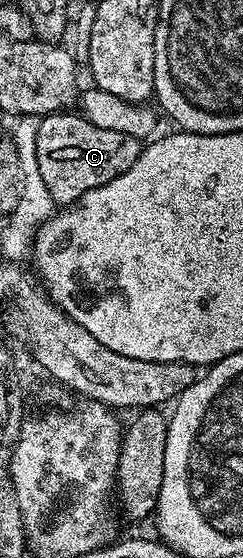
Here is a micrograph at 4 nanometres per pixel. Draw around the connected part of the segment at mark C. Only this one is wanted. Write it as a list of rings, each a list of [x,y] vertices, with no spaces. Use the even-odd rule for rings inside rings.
[[[54,113],[41,119],[31,155],[37,158],[37,178],[43,191],[50,195],[48,198],[57,205],[76,205],[83,193],[107,185],[107,181],[119,177],[119,173],[127,173],[127,169],[135,165],[143,143],[127,133],[101,129],[81,113],[65,114]]]

